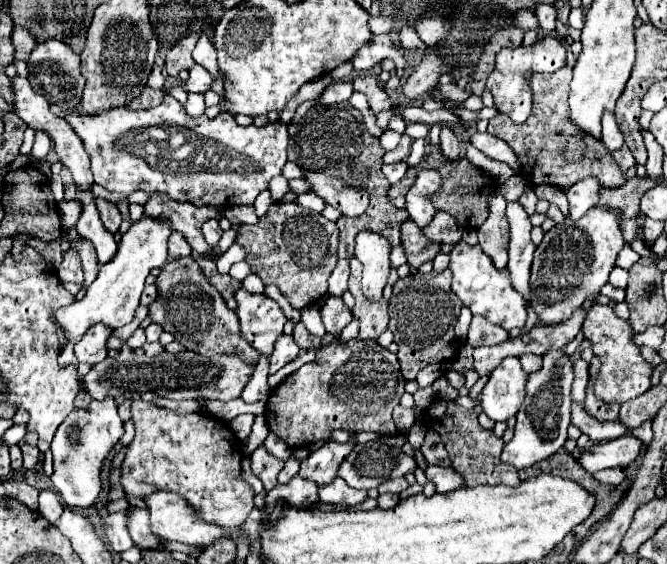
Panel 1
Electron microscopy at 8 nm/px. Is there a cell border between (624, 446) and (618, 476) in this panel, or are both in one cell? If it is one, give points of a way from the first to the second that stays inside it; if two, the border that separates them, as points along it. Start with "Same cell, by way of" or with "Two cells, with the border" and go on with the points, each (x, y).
Two cells, with the border (593, 475), (595, 473), (598, 473), (600, 470), (607, 470), (608, 468), (617, 468), (618, 466), (626, 467)

